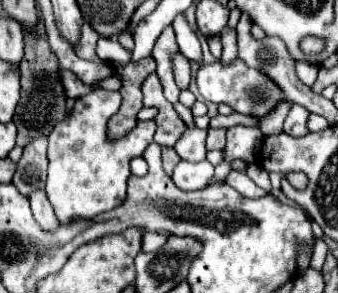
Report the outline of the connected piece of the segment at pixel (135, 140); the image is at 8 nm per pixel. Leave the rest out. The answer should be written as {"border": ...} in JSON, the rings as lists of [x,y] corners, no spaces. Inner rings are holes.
{"border":[[[92,89],[74,103],[74,111],[64,121],[56,123],[50,133],[48,147],[48,181],[46,195],[62,225],[76,219],[94,219],[126,201],[126,183],[130,177],[130,161],[140,157],[154,137],[154,121],[138,121],[138,125],[120,139],[108,139],[108,119],[117,113],[122,103],[118,91]]]}

